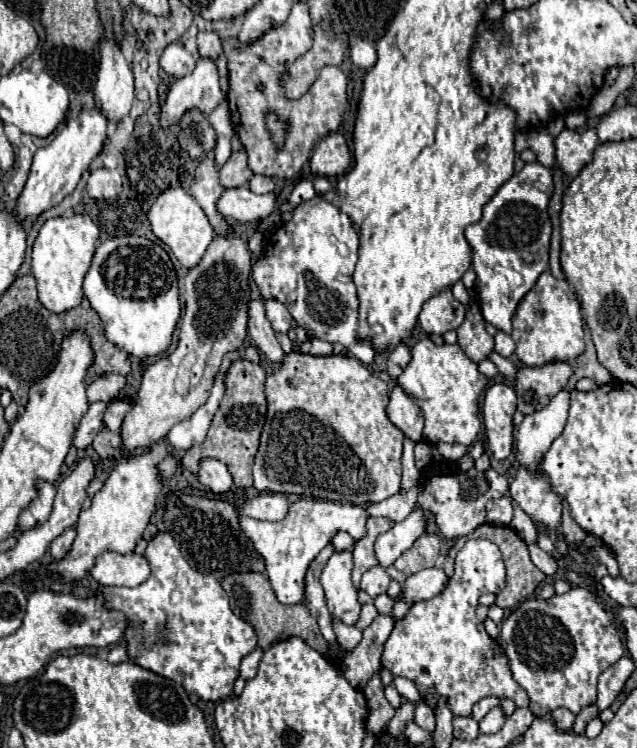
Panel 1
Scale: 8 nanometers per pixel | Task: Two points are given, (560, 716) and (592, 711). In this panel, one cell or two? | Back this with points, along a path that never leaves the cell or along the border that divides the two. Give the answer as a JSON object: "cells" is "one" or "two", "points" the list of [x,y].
{"cells":"two","points":[[573,732],[573,726],[576,720],[575,714]]}

